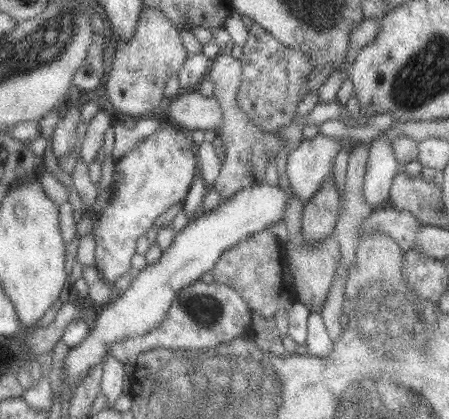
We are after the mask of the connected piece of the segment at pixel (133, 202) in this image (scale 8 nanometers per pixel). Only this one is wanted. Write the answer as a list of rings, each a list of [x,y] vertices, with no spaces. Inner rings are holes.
[[[162,124],[114,159],[110,200],[107,207],[95,212],[91,229],[95,244],[94,268],[107,284],[124,282],[124,277],[131,272],[130,258],[135,253],[136,240],[145,236],[157,216],[183,201],[198,172],[193,146],[187,133],[173,124]]]

